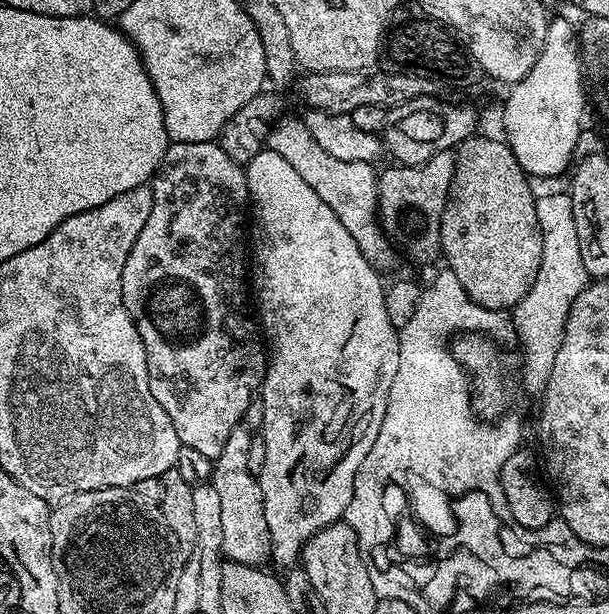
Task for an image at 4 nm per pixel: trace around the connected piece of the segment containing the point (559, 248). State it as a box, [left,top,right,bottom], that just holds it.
[512,192,588,399]

